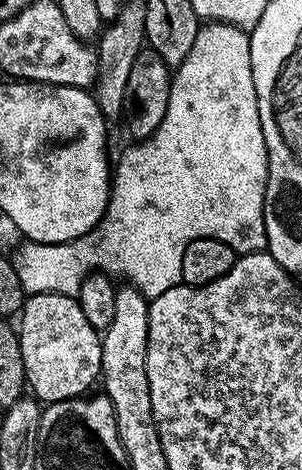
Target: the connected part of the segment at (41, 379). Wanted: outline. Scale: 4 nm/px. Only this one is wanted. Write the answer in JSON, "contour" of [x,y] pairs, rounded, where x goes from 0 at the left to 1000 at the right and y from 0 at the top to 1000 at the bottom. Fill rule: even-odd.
{"contour":[[[212,626],[93,628],[60,668],[60,719],[89,826],[142,860],[275,843],[334,800],[341,734],[334,706],[281,677],[255,634]]]}

